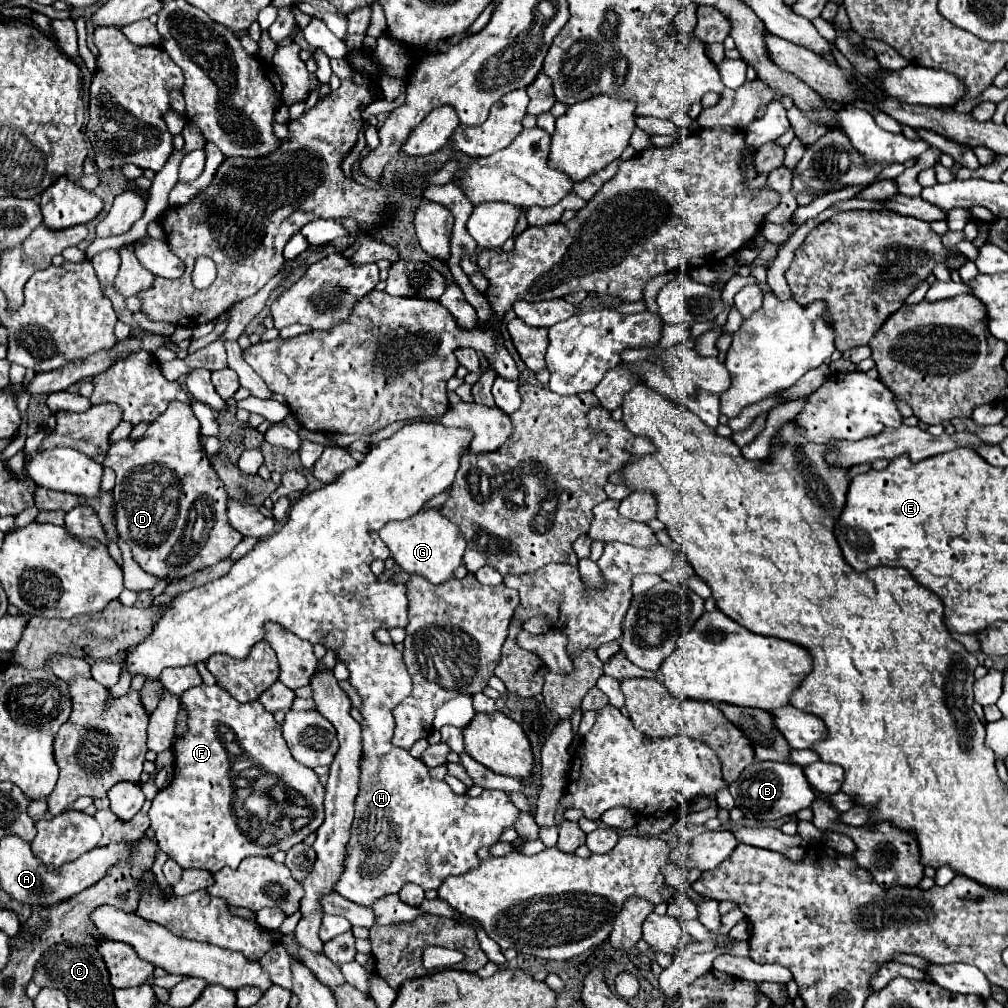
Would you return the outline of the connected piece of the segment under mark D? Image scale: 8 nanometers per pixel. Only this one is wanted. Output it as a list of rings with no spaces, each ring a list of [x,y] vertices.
[[[171,402],[171,406],[167,408],[167,412],[165,414],[161,414],[151,426],[149,426],[149,430],[145,432],[145,436],[143,438],[139,438],[139,440],[119,440],[119,442],[115,442],[115,444],[111,444],[111,448],[109,448],[109,452],[107,452],[107,458],[105,458],[105,466],[109,466],[109,468],[113,468],[115,472],[117,472],[117,484],[115,484],[115,502],[117,502],[117,532],[125,538],[125,542],[133,548],[133,558],[139,562],[139,566],[145,570],[145,572],[149,572],[149,574],[155,574],[155,576],[159,576],[159,578],[163,578],[163,576],[169,576],[169,578],[175,578],[175,580],[179,580],[179,578],[183,578],[183,576],[189,576],[189,574],[193,574],[193,572],[197,572],[197,570],[203,570],[203,568],[207,568],[207,566],[211,566],[211,564],[217,564],[219,560],[225,560],[231,552],[233,552],[233,548],[243,540],[243,536],[235,530],[235,528],[231,528],[229,524],[227,524],[227,492],[223,490],[223,482],[219,482],[219,478],[215,478],[215,470],[211,470],[211,458],[207,456],[207,452],[205,452],[205,448],[201,446],[201,426],[199,426],[199,420],[195,418],[195,414],[193,414],[193,408],[191,408],[191,404],[189,402]]]

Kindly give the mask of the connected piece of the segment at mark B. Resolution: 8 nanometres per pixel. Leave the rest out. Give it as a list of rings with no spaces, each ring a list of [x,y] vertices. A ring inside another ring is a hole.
[[[755,760],[751,766],[747,766],[741,772],[741,776],[733,784],[729,784],[729,792],[735,798],[735,806],[741,808],[741,812],[747,818],[757,818],[757,820],[775,820],[791,816],[803,808],[809,808],[811,802],[815,800],[815,792],[811,790],[807,778],[803,776],[803,768],[783,762]]]

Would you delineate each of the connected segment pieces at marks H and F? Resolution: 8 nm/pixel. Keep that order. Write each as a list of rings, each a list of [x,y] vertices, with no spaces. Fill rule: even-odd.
[[[427,422],[405,424],[391,438],[373,446],[361,464],[343,472],[335,482],[323,486],[321,490],[301,496],[291,508],[285,526],[267,540],[259,540],[255,548],[237,560],[223,578],[179,594],[171,602],[171,608],[155,624],[153,634],[139,646],[131,648],[125,662],[125,668],[133,676],[143,674],[151,680],[159,678],[161,670],[167,666],[197,664],[217,652],[233,658],[247,658],[253,644],[263,640],[263,624],[267,620],[279,622],[283,628],[295,632],[311,644],[321,642],[325,648],[333,648],[337,652],[337,658],[349,666],[349,682],[363,698],[361,714],[365,722],[361,726],[363,780],[355,802],[355,822],[347,846],[345,872],[335,884],[335,892],[361,906],[371,906],[373,900],[399,892],[407,882],[415,882],[423,890],[431,890],[439,888],[449,876],[459,876],[473,870],[481,862],[477,850],[497,844],[507,828],[515,828],[521,814],[503,790],[483,790],[477,798],[467,794],[457,796],[447,782],[431,778],[421,760],[391,744],[395,732],[395,718],[391,712],[411,694],[411,676],[403,664],[401,652],[391,644],[377,642],[373,636],[377,628],[407,626],[409,606],[405,596],[407,588],[403,584],[391,586],[389,582],[379,582],[371,572],[373,560],[389,558],[389,548],[381,542],[379,530],[391,520],[415,516],[429,498],[445,492],[455,480],[461,452],[469,446],[469,442],[469,430],[445,428],[441,424]]]
[[[217,684],[193,686],[191,690],[183,692],[179,700],[181,710],[187,714],[187,730],[173,746],[173,780],[155,796],[149,810],[151,828],[157,834],[161,850],[167,852],[169,858],[173,858],[183,868],[201,868],[209,872],[217,872],[223,866],[237,868],[247,856],[271,856],[277,850],[289,850],[323,824],[325,788],[311,768],[295,762],[287,750],[287,742],[283,742],[281,724],[277,726],[273,714],[267,714],[267,710],[263,710],[257,700],[241,704]],[[287,788],[295,798],[299,798],[299,806],[295,802],[285,804]],[[251,796],[257,796],[253,800],[261,802],[267,798],[267,806],[247,806]]]

